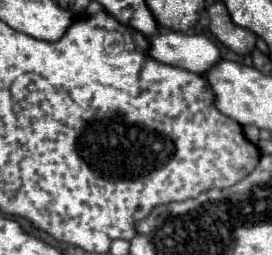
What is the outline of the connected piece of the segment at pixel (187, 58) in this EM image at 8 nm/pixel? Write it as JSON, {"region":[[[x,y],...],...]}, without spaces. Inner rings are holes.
{"region":[[[159,31],[149,37],[149,57],[159,63],[205,73],[219,61],[217,45],[205,35],[183,35],[175,31]]]}

